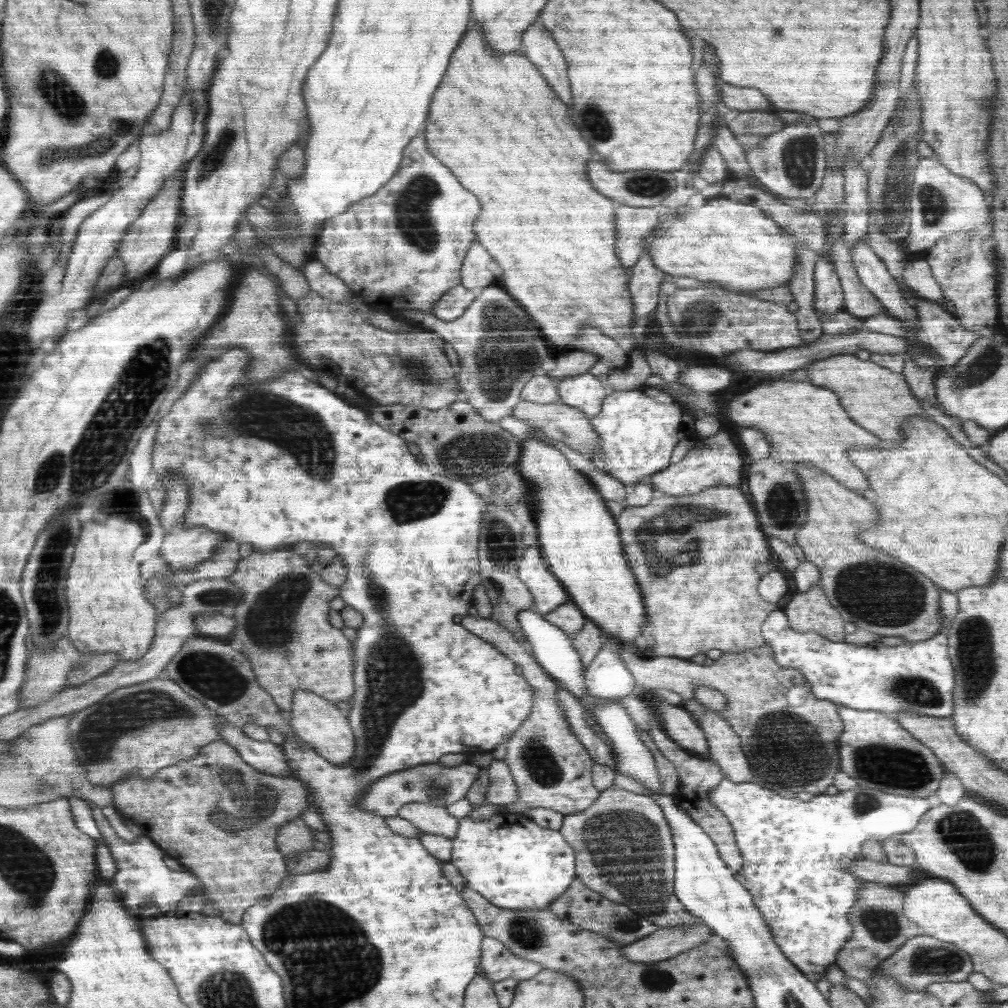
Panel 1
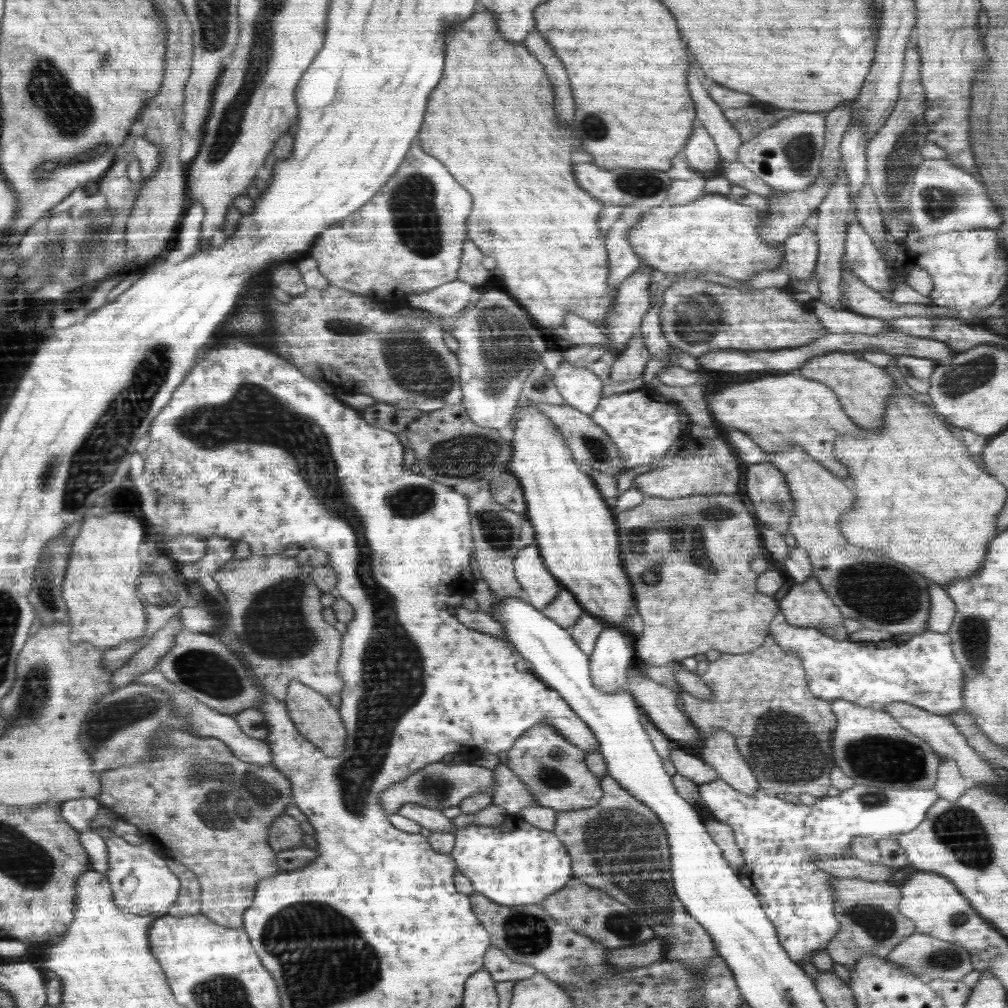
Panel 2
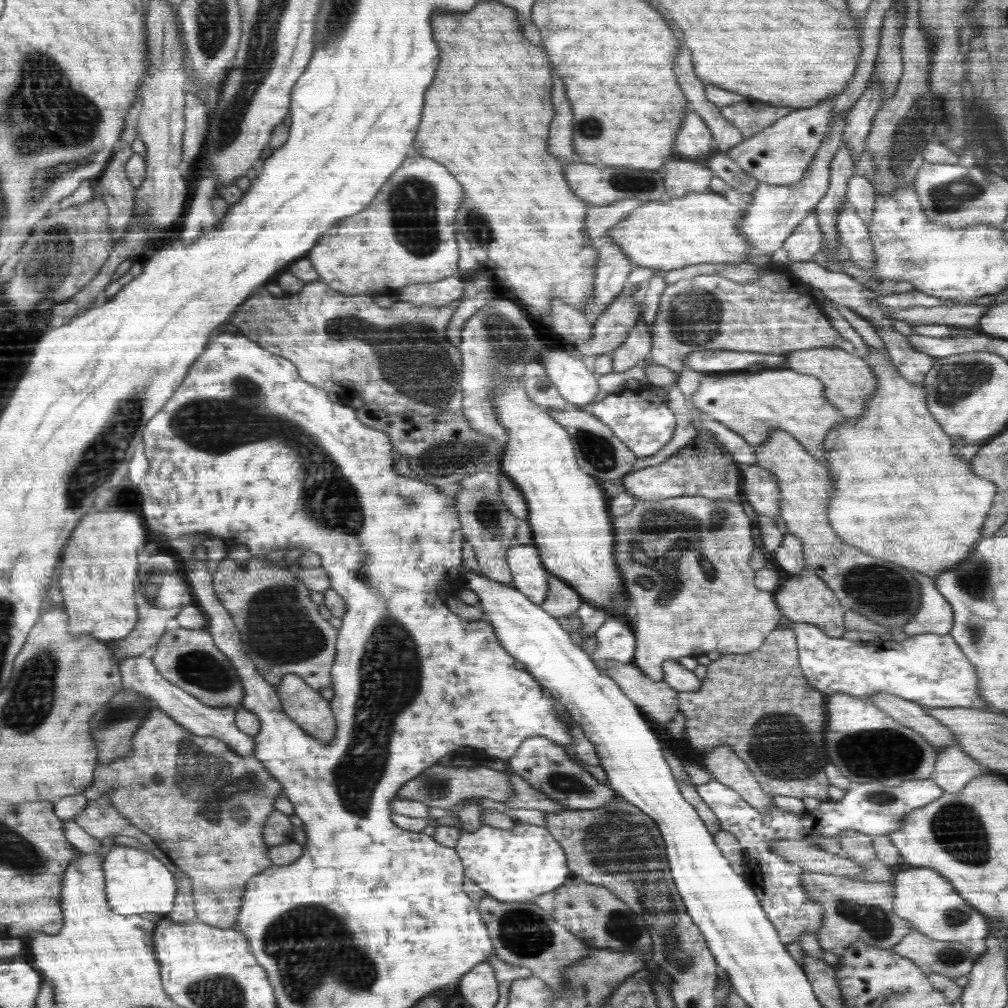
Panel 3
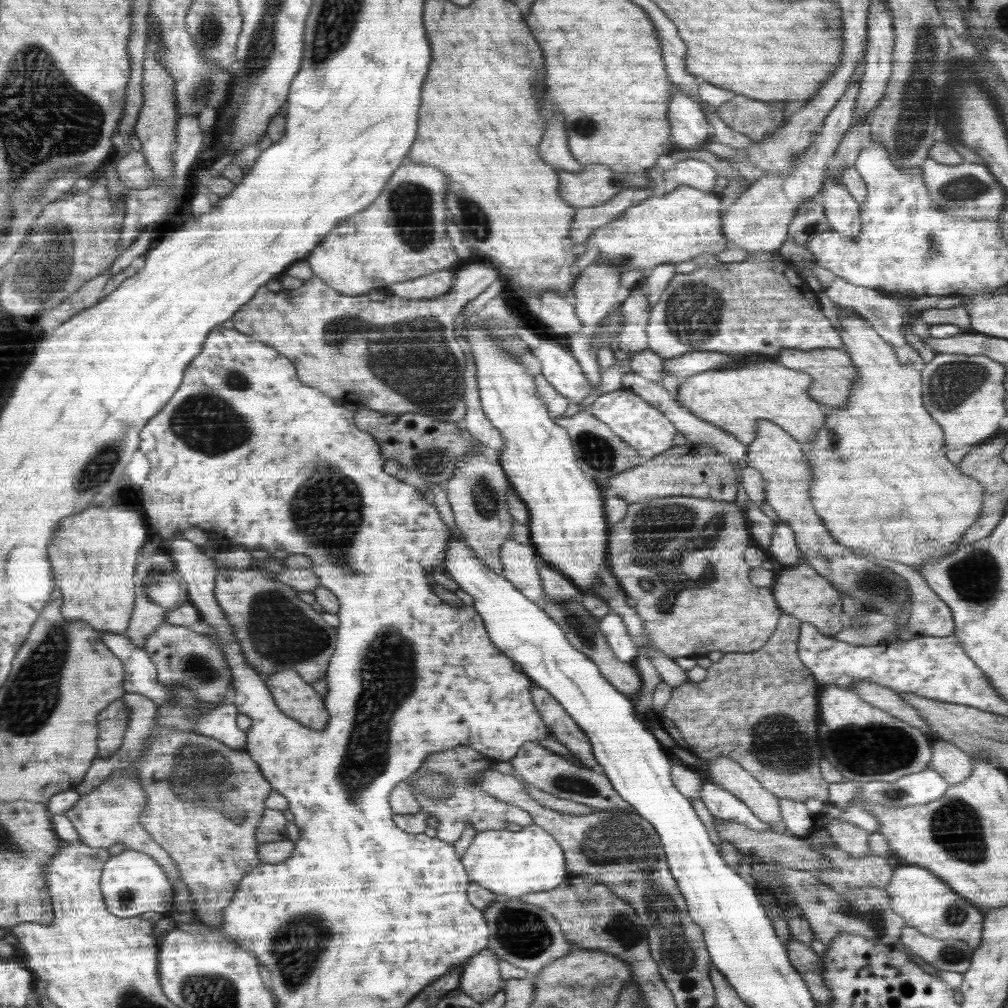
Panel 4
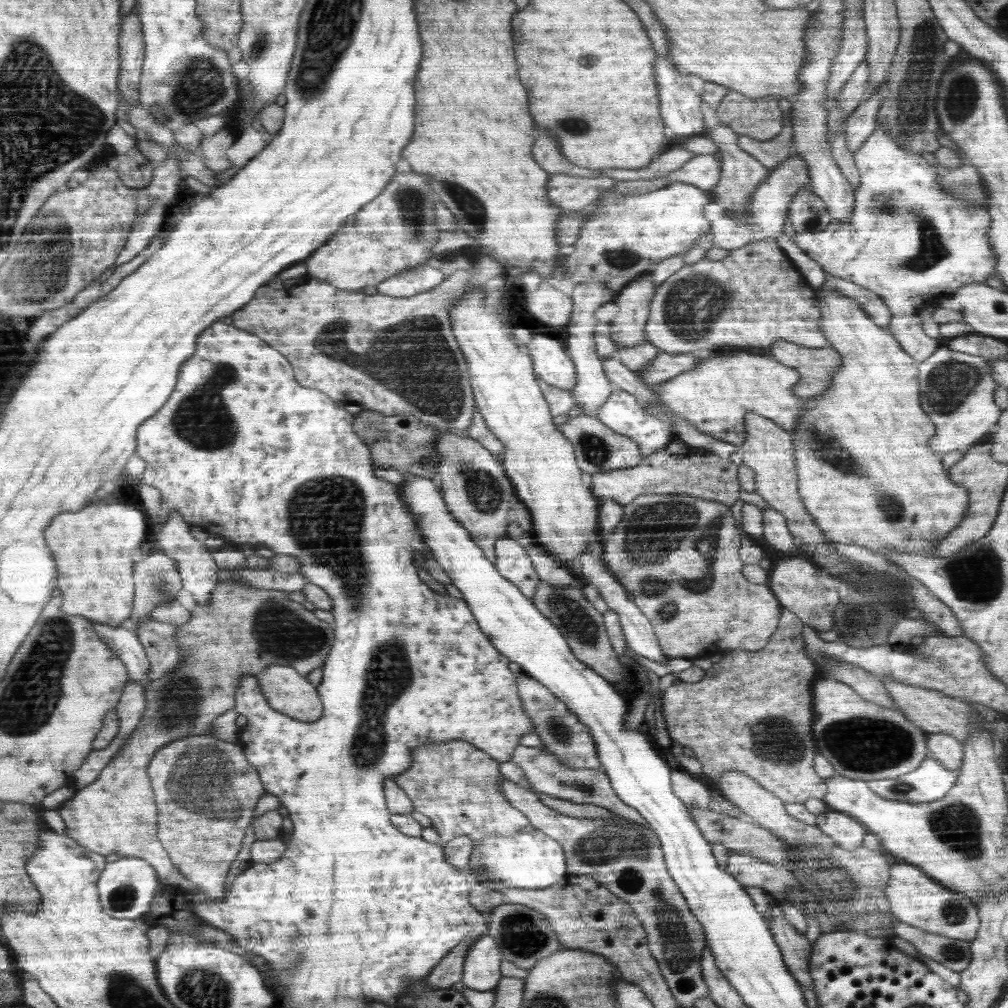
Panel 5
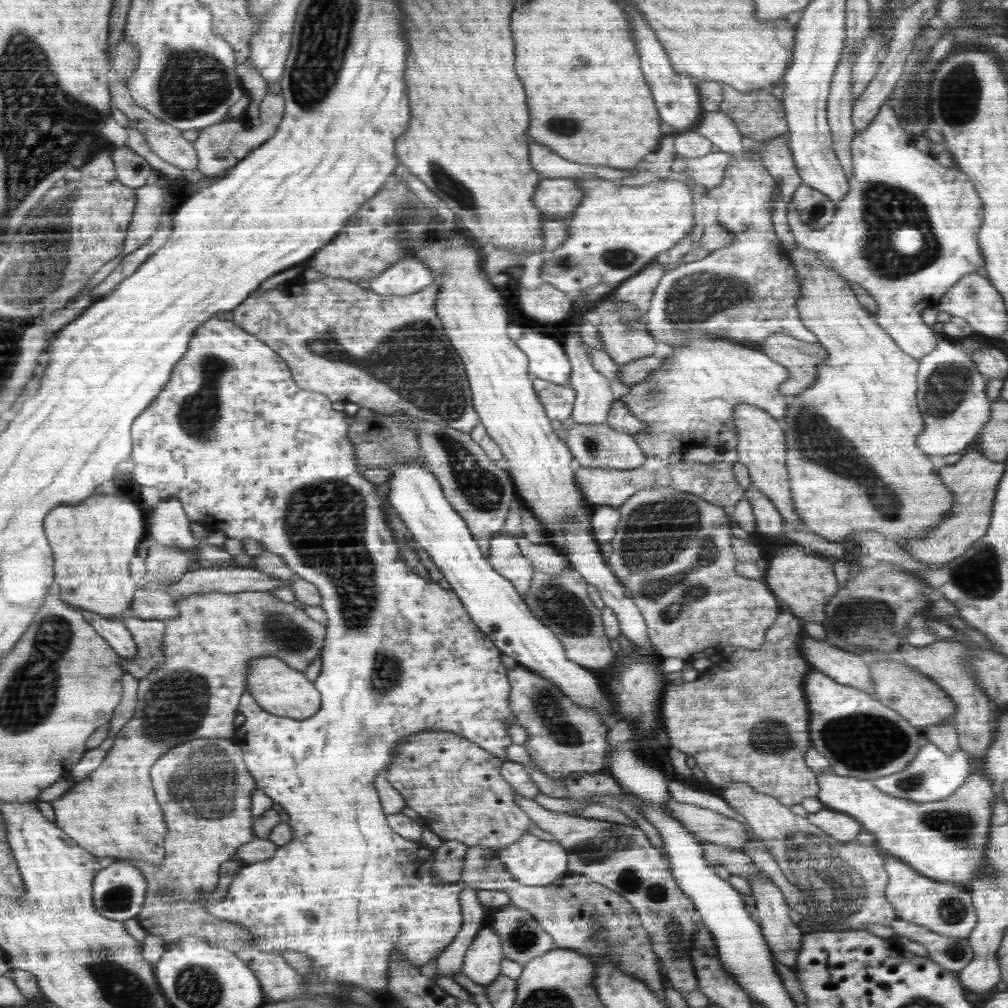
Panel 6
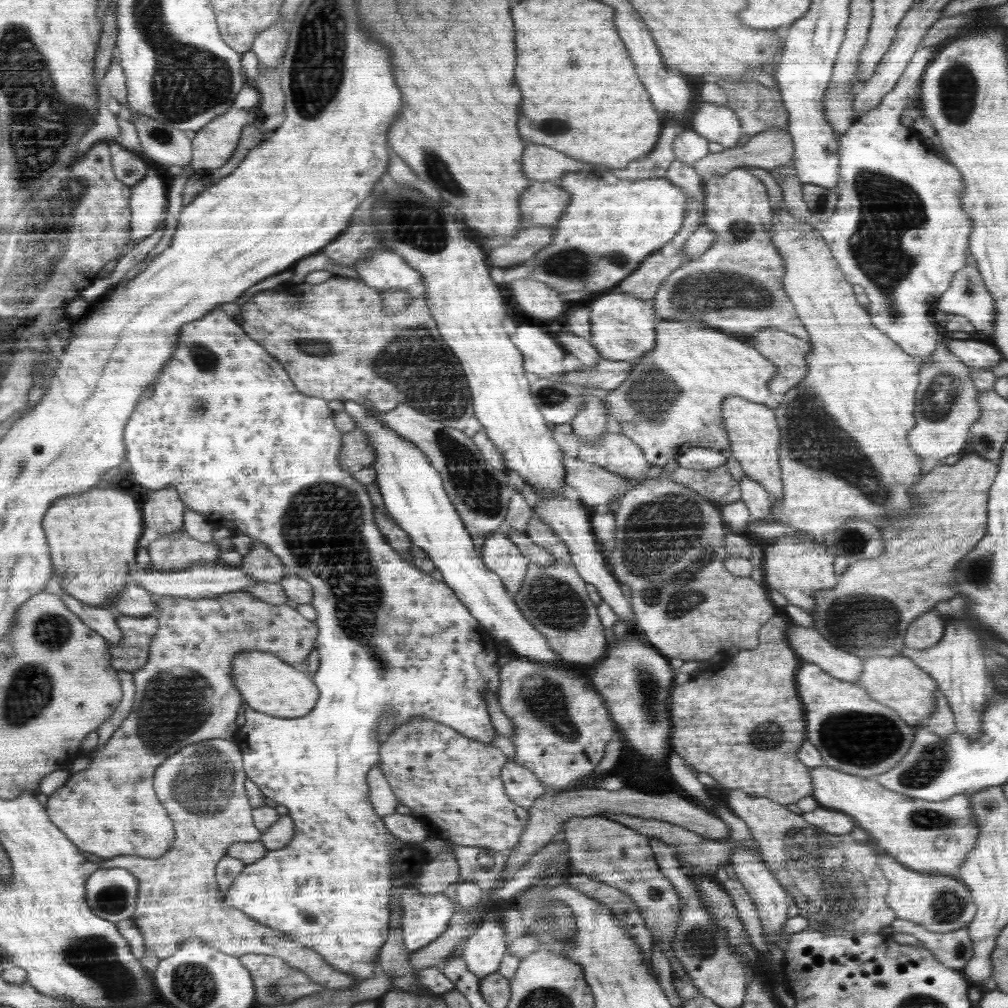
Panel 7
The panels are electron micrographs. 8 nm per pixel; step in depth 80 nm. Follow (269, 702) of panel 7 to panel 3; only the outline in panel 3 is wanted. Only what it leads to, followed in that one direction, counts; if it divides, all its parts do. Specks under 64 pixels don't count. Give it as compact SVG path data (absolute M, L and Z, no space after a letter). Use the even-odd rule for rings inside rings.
M286 675L275 691L282 710L309 736L326 747L337 739L336 715L317 689L306 684L301 677Z

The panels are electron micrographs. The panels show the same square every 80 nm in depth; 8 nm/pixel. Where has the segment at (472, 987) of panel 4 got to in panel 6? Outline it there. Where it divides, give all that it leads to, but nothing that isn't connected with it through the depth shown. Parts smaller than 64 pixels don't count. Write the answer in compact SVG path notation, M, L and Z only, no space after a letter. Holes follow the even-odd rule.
M484 927L465 952L463 973L484 988L500 974L500 962L504 962L502 958L505 958L500 941L498 932L492 927Z

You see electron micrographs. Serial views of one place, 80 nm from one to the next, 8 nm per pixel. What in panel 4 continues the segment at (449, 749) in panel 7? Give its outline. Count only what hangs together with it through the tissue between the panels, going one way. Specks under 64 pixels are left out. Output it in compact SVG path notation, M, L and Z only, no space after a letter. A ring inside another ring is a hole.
M468 746L450 748L444 752L429 754L420 768L408 779L403 780L411 788L410 791L416 797L418 804L421 805L421 810L429 812L431 816L438 819L439 824L436 828L438 840L453 845L464 834L467 824L471 824L477 832L486 832L487 830L504 830L507 822L514 822L522 827L530 826L533 823L533 815L526 812L525 809L498 800L484 792L478 785L470 782L471 778L477 776L479 772L489 770L492 762L493 760L478 753L477 750L468 748ZM435 772L443 774L443 778L451 784L451 793L445 799L431 799L413 787L423 776L435 774Z

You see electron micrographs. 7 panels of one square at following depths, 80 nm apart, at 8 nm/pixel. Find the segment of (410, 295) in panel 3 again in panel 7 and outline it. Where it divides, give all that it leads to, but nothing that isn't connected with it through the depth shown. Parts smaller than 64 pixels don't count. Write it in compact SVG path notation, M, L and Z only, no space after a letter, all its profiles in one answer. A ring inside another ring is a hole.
M376 251L372 258L362 260L355 268L363 282L378 291L402 289L408 291L412 284L421 282L421 275L392 251Z

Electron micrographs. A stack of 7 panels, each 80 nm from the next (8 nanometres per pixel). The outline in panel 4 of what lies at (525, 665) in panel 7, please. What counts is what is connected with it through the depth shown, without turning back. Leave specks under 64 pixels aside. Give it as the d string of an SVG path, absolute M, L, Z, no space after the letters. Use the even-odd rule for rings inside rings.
M532 685L529 690L537 711L541 713L541 719L548 725L554 740L564 745L572 756L578 757L586 768L598 767L592 742L584 729L565 711L565 707L540 685Z

